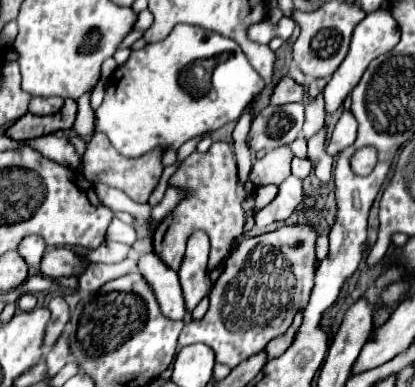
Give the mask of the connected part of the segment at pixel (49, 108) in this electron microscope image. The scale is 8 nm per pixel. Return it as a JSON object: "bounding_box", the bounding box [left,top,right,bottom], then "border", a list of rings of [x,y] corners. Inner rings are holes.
{"bounding_box":[30,96,64,116],"border":[[[34,96],[30,102],[30,112],[38,114],[38,116],[48,116],[48,114],[56,114],[62,108],[64,100],[62,98],[40,98]]]}

